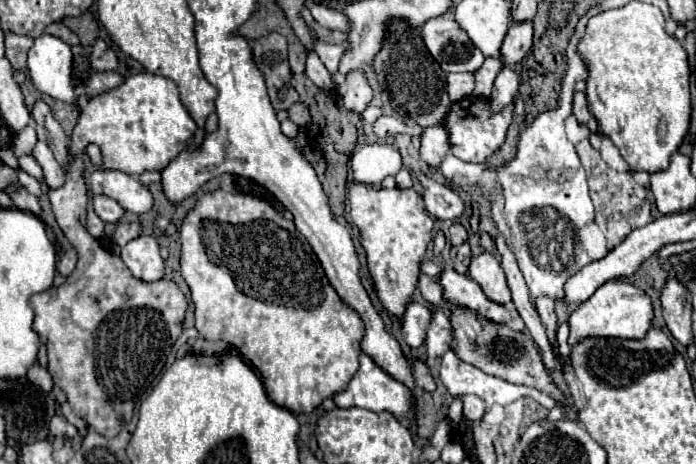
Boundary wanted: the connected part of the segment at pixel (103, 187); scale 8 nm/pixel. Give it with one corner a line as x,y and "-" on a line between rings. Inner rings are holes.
95,170
89,176
93,194
103,194
117,200
131,214
145,214
153,208
153,194
135,176
119,170

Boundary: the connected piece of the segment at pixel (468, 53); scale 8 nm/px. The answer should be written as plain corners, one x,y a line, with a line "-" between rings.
439,16
423,26
423,40
445,72
477,72
483,66
483,52
451,16

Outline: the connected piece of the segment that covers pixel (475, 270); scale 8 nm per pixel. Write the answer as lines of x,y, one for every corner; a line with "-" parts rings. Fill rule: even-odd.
483,252
481,256
473,258
469,266
469,276
483,288
487,298
491,298
493,302
499,302
501,306
507,306
511,302
505,272
495,256

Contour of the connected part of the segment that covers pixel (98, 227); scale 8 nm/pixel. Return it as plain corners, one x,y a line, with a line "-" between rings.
89,206
89,212
87,212
87,224
85,224
85,228
87,228
87,232
93,236
93,238
101,238
103,236
103,226
105,226
105,222
91,210
91,206

